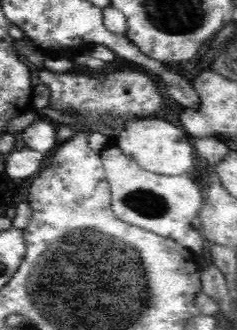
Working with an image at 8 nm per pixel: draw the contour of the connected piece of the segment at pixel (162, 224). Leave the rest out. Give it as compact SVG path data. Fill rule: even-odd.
M115 140L111 146L100 153L102 165L107 173L107 181L111 189L111 207L115 217L126 221L128 224L142 227L166 238L175 239L189 247L195 255L203 251L203 236L201 230L193 228L191 223L195 216L199 215L199 209L203 205L206 196L201 184L195 181L193 175L161 175L143 169L135 160L131 160L119 147L115 145Z

